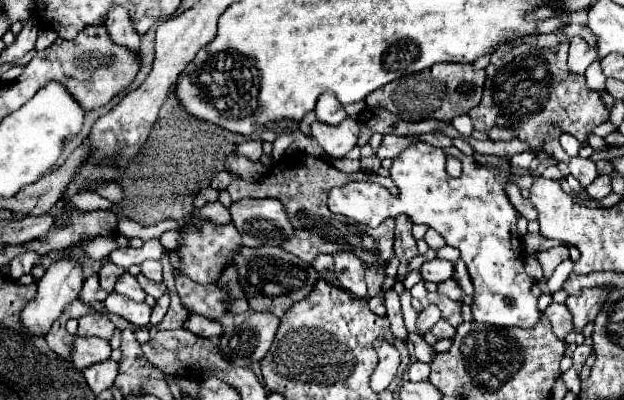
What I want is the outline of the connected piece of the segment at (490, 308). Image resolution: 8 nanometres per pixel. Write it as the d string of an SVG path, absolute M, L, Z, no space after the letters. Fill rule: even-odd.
M419 142L393 160L391 180L399 188L399 196L395 198L379 184L351 182L333 188L327 206L331 212L343 214L371 228L379 226L387 216L395 218L397 214L407 214L415 224L427 224L437 230L449 246L461 250L461 258L467 264L475 286L471 302L473 320L501 328L533 328L541 318L541 310L537 308L541 290L523 270L523 242L519 242L521 238L515 234L517 212L505 196L503 176L487 166L477 166L473 158L467 158L455 146L443 150ZM447 156L461 160L463 174L459 178L447 174Z

